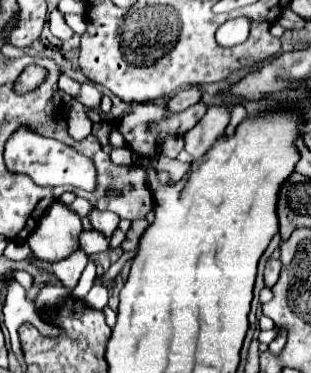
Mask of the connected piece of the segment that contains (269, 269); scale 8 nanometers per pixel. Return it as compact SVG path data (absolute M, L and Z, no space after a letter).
M269 259L267 267L265 267L265 285L267 287L275 285L277 277L279 277L279 271L281 271L281 261L279 259Z

